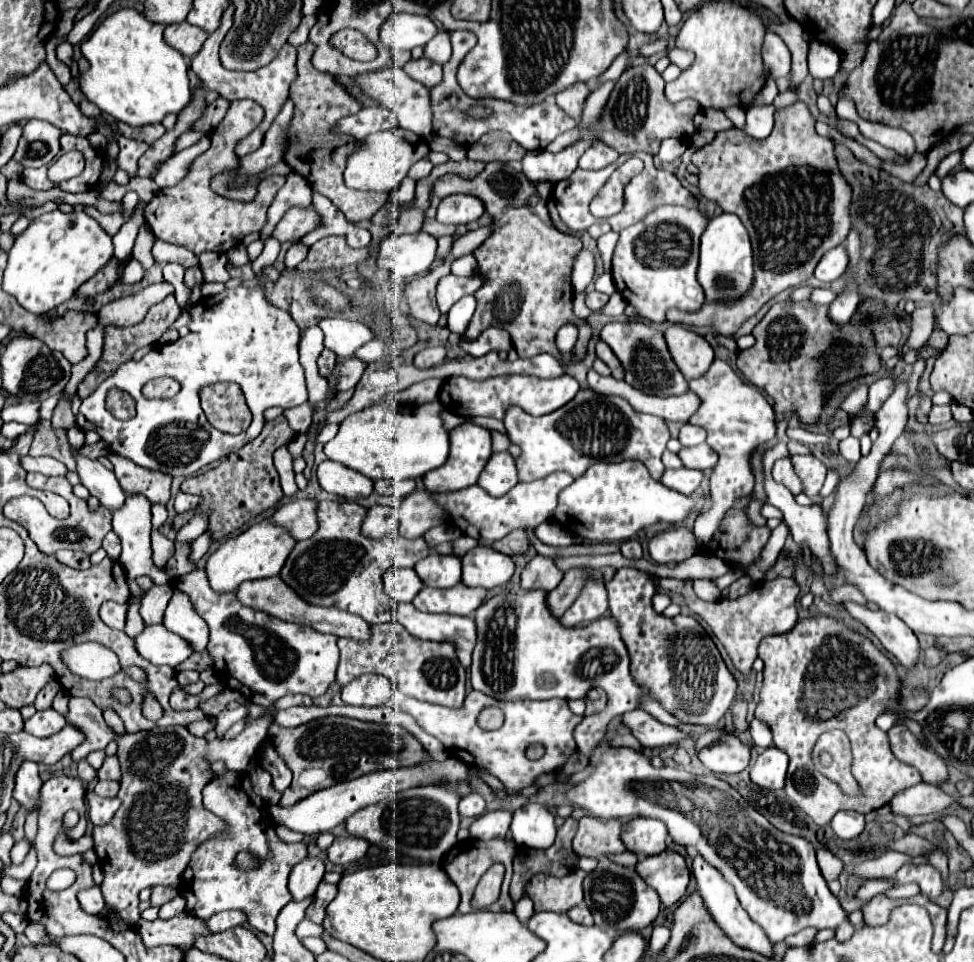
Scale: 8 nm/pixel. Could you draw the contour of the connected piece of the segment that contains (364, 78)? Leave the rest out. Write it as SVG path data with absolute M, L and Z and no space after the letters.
M386 67L374 73L366 73L366 75L358 75L354 77L354 83L366 93L366 97L374 99L378 105L388 107L390 111L394 111L394 115L398 117L402 129L408 129L412 133L416 133L422 139L428 139L432 135L432 101L430 101L430 91L426 87L420 87L420 83L414 83L404 69L398 67Z

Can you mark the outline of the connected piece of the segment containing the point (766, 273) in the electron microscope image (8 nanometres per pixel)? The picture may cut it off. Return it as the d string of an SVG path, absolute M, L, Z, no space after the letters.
M796 101L794 105L776 111L776 123L774 131L766 139L754 139L740 129L732 127L728 131L716 133L716 137L698 149L692 155L692 163L698 161L698 189L700 195L708 201L714 201L722 211L734 213L740 217L744 227L748 229L748 235L752 239L754 249L754 291L742 303L736 303L734 307L718 307L712 303L704 303L694 313L684 313L680 309L666 311L666 319L670 323L686 323L704 327L710 325L724 337L734 337L738 327L758 313L758 309L770 301L774 295L788 287L798 287L804 281L808 281L814 273L814 267L822 259L824 253L844 243L848 231L850 231L850 185L842 177L838 169L838 161L834 155L834 143L828 137L822 137L814 129L814 117L806 103Z

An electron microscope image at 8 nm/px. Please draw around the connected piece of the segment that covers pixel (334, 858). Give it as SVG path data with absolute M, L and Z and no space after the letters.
M336 837L334 843L328 849L328 859L338 865L346 865L352 861L358 861L366 855L370 843L366 839L354 839L354 837Z

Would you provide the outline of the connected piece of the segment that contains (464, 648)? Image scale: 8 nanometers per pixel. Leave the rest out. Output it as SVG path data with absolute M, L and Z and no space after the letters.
M400 603L396 609L396 621L402 623L404 629L416 639L452 643L456 647L460 663L464 667L472 663L472 651L476 645L474 617L420 613L412 607L412 603Z

